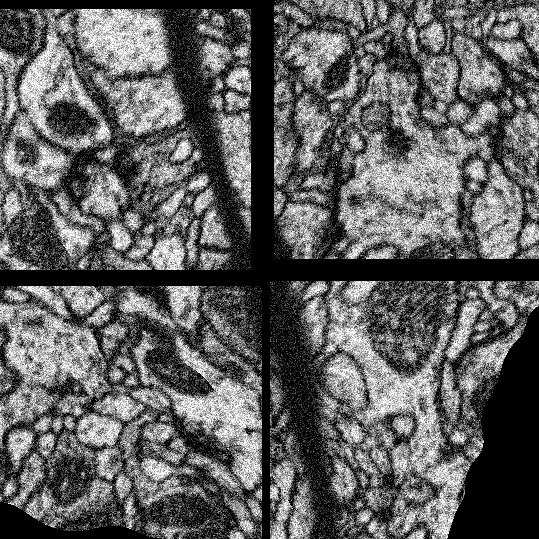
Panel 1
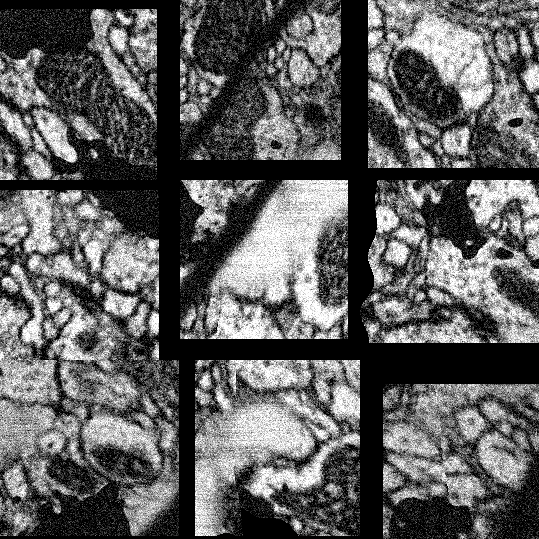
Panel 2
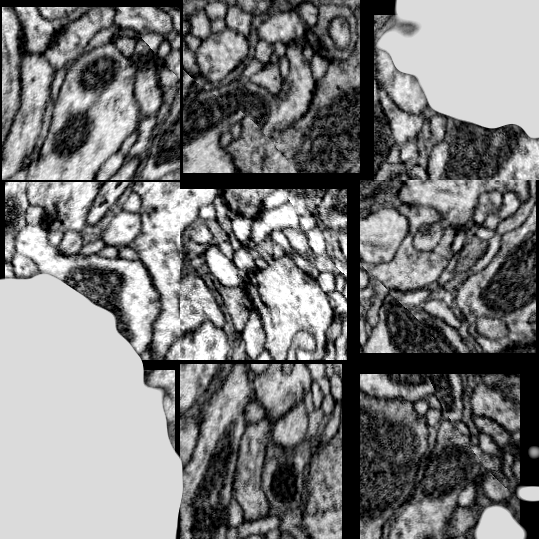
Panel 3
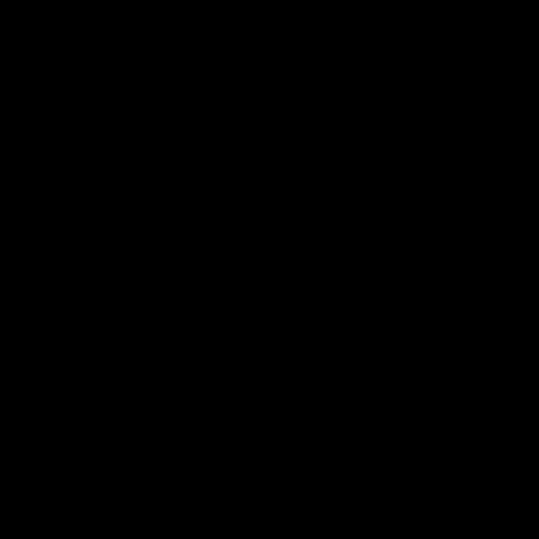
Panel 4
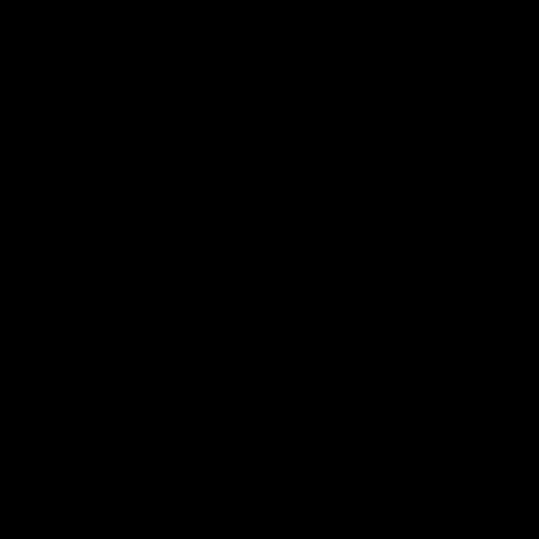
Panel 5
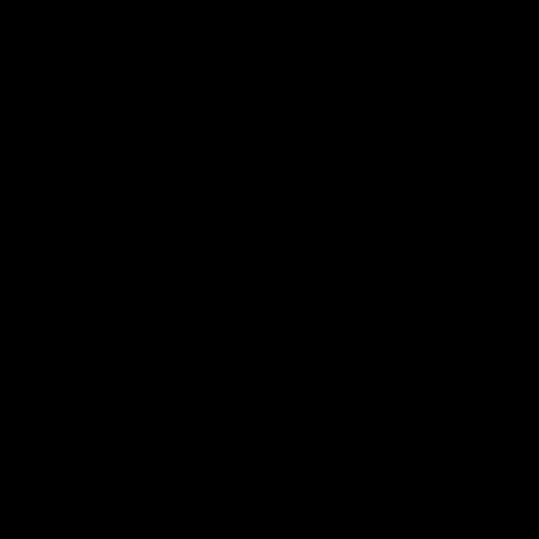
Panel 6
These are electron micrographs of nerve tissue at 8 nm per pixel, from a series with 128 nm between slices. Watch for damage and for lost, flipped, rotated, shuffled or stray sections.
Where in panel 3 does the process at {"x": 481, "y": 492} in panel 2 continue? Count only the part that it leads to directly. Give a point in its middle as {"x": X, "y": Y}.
{"x": 268, "y": 76}

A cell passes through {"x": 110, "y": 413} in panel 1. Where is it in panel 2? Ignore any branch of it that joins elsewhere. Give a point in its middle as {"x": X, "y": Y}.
{"x": 407, "y": 439}

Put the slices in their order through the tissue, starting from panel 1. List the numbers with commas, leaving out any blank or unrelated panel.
1, 3, 2

